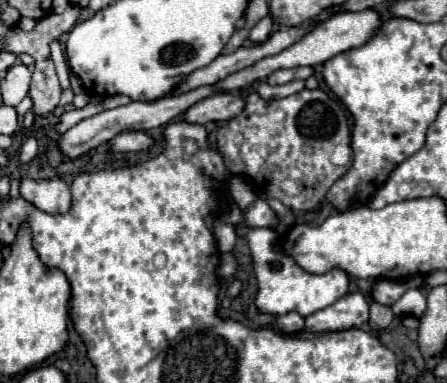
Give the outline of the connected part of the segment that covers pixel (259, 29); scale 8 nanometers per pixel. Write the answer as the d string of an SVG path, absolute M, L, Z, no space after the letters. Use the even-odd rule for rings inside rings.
M263 17L263 19L251 29L249 39L251 39L253 43L265 43L265 41L269 39L271 31L273 31L273 21L271 21L271 17Z

